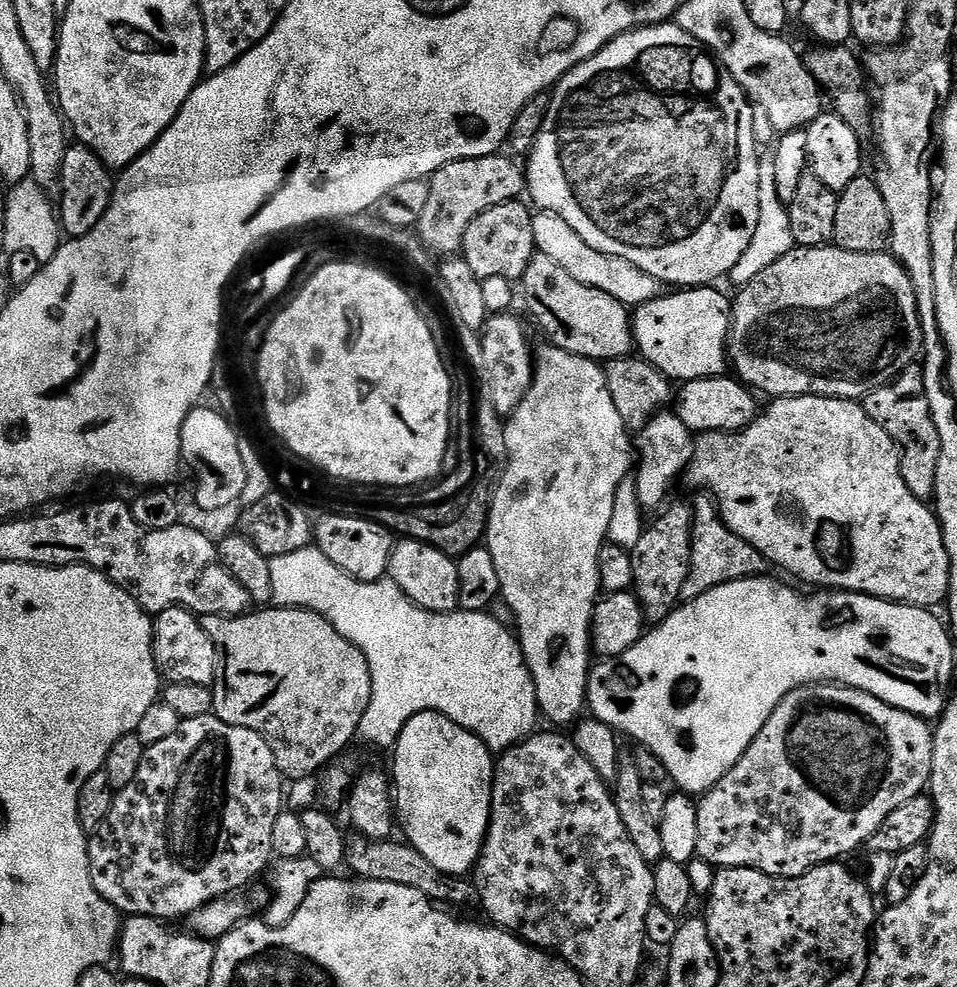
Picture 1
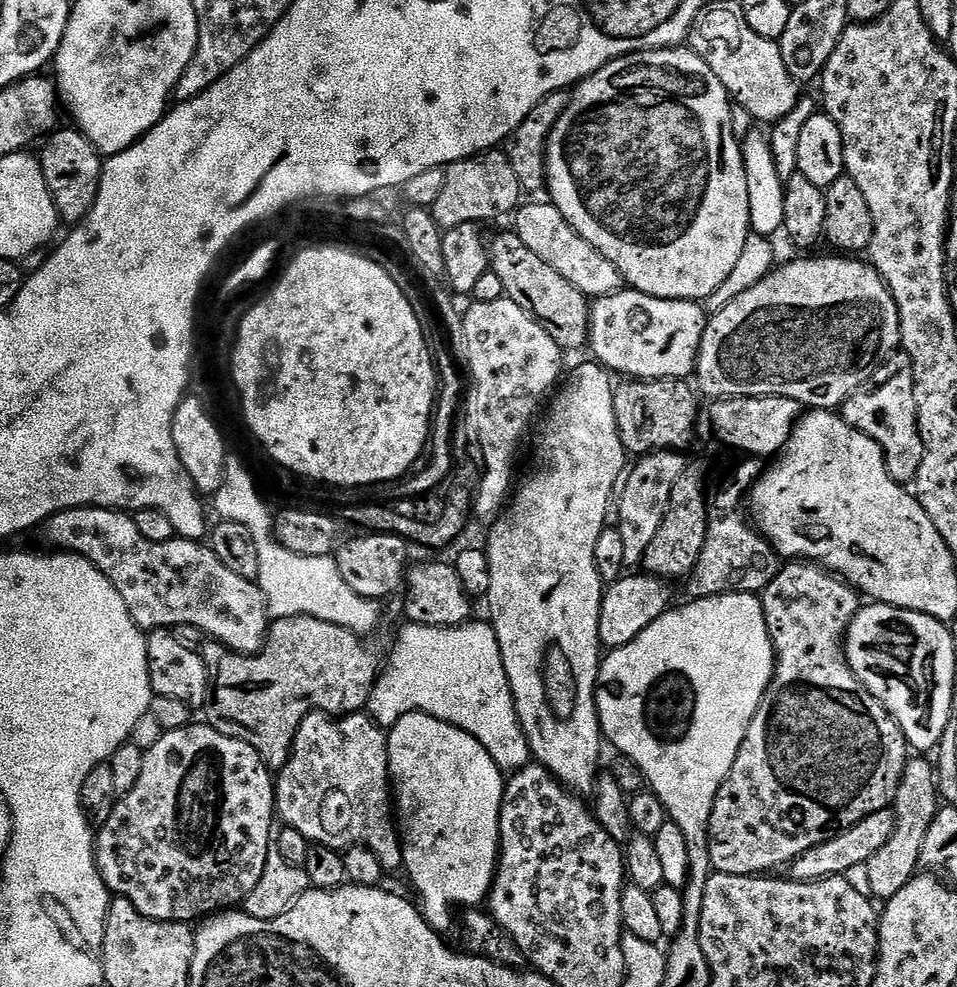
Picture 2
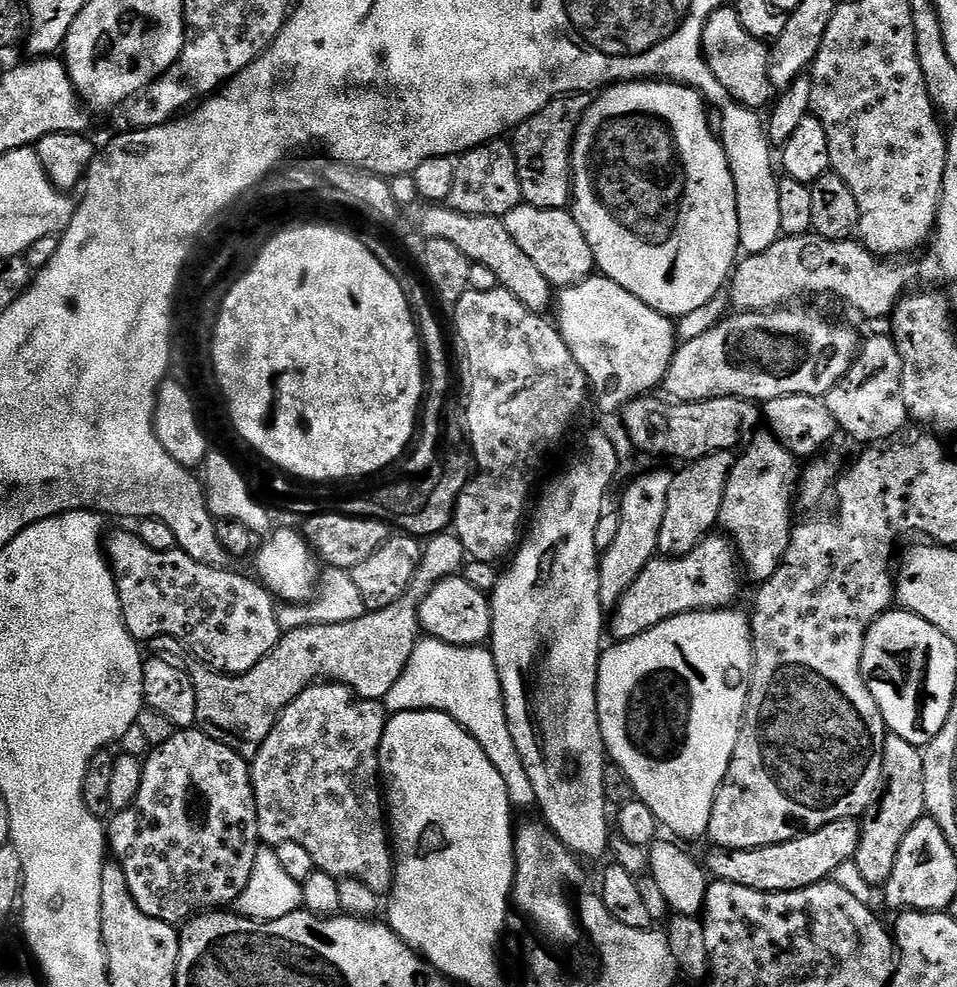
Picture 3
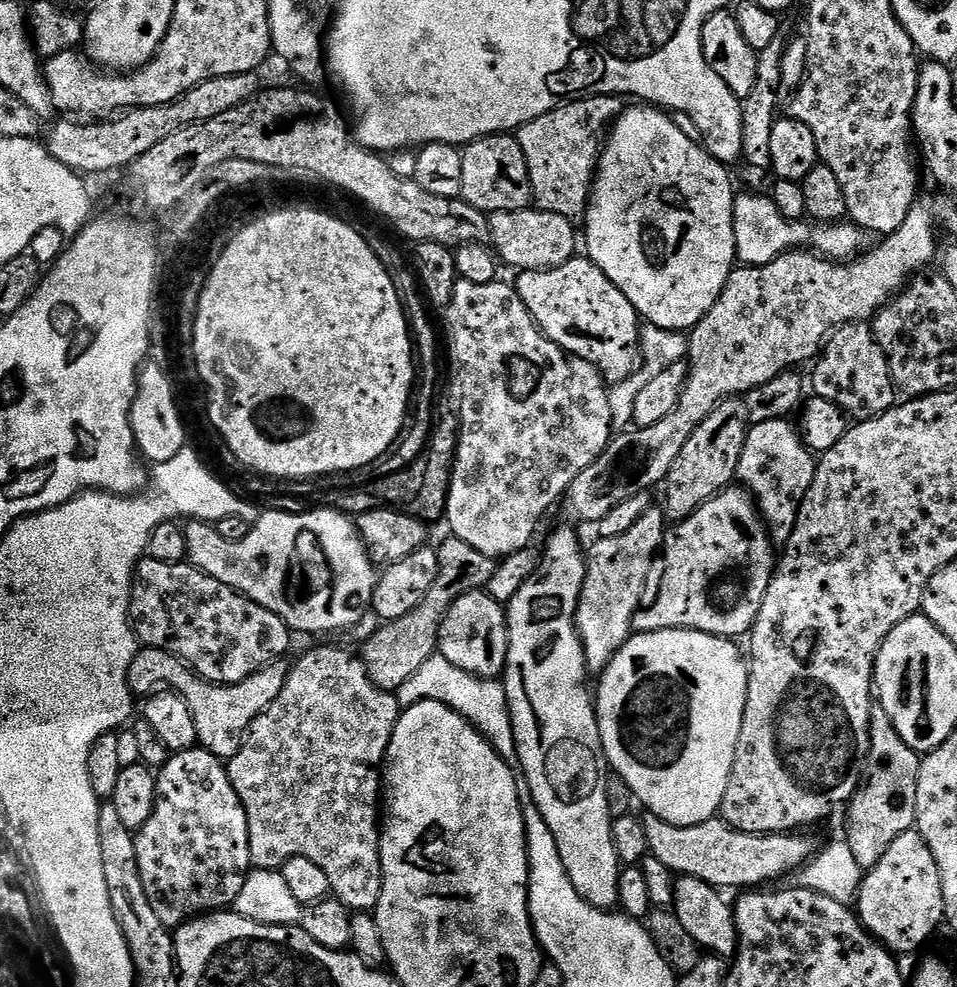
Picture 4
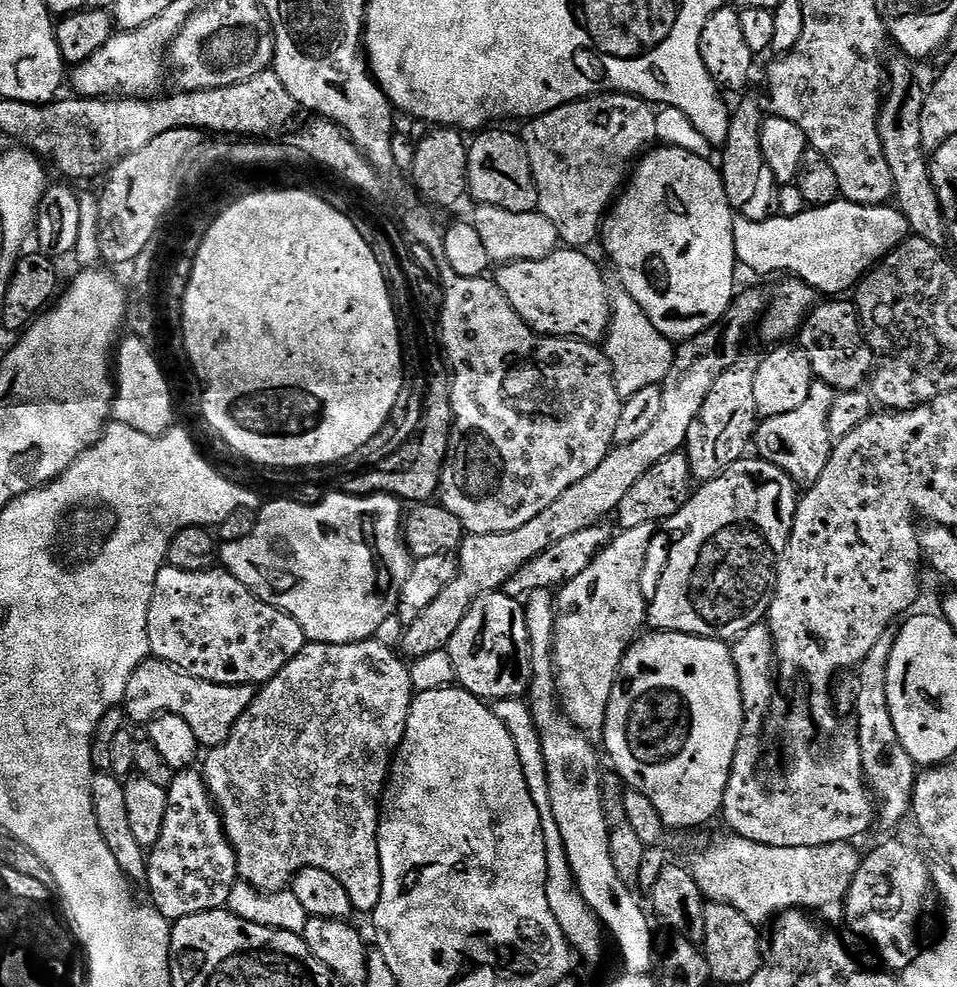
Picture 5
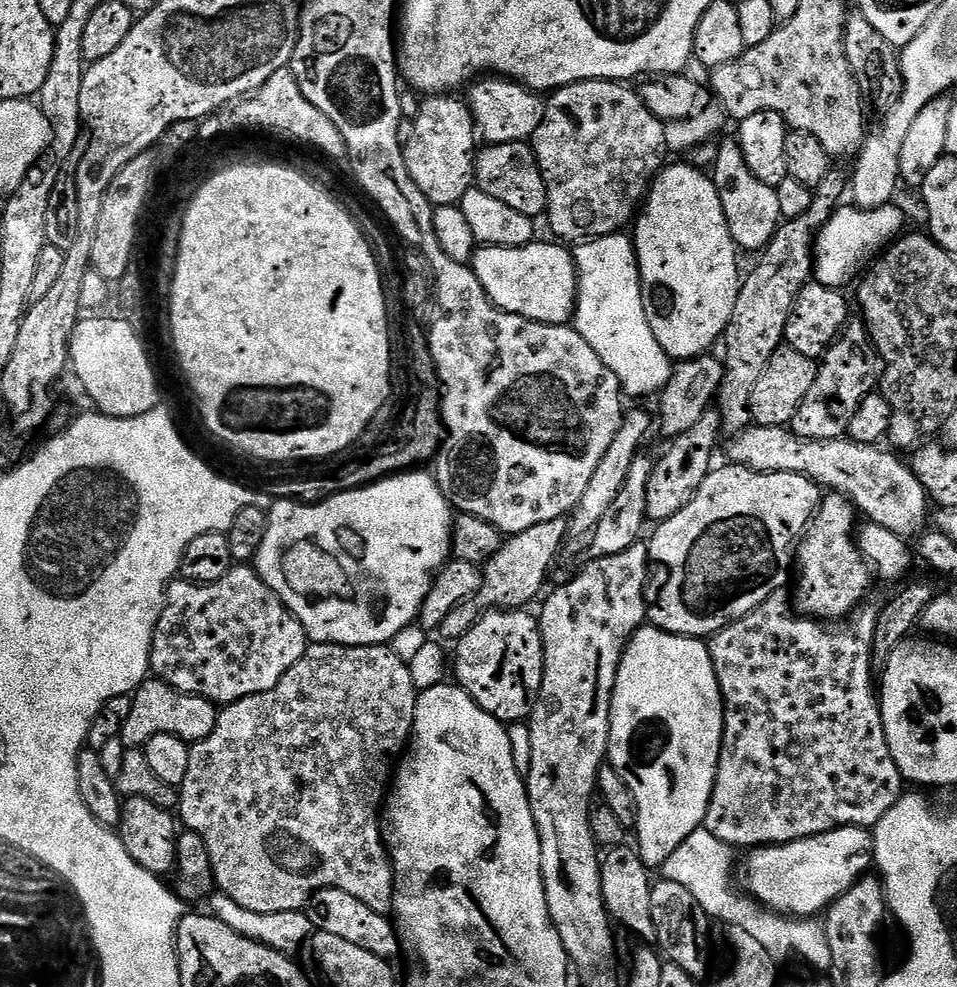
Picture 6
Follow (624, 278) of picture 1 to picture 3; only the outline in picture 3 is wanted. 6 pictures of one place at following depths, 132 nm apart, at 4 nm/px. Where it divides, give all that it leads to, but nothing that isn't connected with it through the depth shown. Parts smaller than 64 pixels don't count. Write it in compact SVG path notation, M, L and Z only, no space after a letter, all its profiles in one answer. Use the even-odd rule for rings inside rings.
M523 202L502 217L510 238L518 242L520 249L526 253L534 266L542 270L548 283L557 289L573 288L597 271L596 259L582 234L582 226L572 217L571 211L562 208L535 208Z

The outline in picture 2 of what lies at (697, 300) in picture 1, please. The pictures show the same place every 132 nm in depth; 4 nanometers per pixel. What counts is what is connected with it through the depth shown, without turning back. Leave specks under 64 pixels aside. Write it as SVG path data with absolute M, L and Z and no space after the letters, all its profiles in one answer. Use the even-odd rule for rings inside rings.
M621 290L609 296L601 296L591 301L589 317L590 349L592 348L593 354L597 356L593 357L595 357L603 367L607 368L609 373L617 374L616 372L621 372L621 377L634 380L683 380L691 377L696 371L696 359L700 353L700 343L702 342L705 323L705 309L695 300L663 300L657 296L647 296L645 292Z

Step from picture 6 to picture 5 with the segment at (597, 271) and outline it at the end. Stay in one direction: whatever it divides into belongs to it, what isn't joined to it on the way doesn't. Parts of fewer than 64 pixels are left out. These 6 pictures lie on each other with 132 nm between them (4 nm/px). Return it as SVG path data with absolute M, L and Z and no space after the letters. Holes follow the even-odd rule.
M623 290L617 292L617 296L615 293L610 300L610 319L608 321L606 351L609 360L612 361L612 376L616 379L618 394L621 398L627 398L638 394L638 390L646 390L646 386L654 386L655 384L663 385L666 374L670 374L670 366L676 357L676 348L674 347L673 341L667 340L656 329L652 319L641 310L638 302L634 302L634 298L630 298L628 292Z

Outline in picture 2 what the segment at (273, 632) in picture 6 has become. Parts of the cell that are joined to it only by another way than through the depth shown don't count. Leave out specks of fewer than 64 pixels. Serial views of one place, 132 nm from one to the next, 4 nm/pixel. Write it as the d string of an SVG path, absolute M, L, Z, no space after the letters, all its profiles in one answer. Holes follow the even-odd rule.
M71 508L54 514L42 525L44 540L49 549L61 552L73 552L91 562L105 578L122 594L122 602L126 602L126 610L130 610L130 618L145 633L156 628L181 630L180 628L197 628L205 632L205 637L219 640L232 652L241 652L244 656L252 656L264 649L264 637L270 627L268 603L259 583L246 578L238 578L234 570L222 566L218 562L218 554L212 552L207 543L199 540L175 539L170 542L150 542L142 538L135 519L127 512L117 512L114 508Z

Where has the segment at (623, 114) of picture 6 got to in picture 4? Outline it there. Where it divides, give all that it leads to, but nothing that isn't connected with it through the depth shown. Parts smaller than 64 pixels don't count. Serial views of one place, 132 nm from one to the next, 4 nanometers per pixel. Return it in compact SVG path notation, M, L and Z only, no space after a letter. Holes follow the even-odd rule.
M581 96L520 127L515 138L522 146L522 154L526 154L535 207L541 212L562 214L573 222L583 217L588 211L602 141L625 107L619 96Z

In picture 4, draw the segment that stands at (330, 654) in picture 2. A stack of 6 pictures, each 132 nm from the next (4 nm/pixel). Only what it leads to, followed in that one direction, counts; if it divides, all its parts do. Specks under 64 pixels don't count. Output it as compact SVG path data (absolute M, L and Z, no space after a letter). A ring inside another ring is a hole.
M447 538L438 544L438 574L434 578L434 586L426 590L422 602L410 610L410 614L402 614L402 618L381 623L380 629L364 644L362 659L370 678L378 687L387 692L395 693L426 662L437 655L440 643L440 627L444 615L454 606L454 602L462 594L487 589L490 574L494 574L497 561L491 556L482 554L466 542L455 538ZM141 647L130 662L128 684L140 698L151 696L161 686L167 686L171 691L177 692L186 702L186 706L190 706L190 714L194 714L199 747L227 762L234 754L238 754L244 735L250 730L254 718L266 711L274 702L274 698L278 698L278 694L282 694L289 667L289 661L281 658L237 684L211 684L209 680L202 679L193 668L188 667L179 656L166 650Z

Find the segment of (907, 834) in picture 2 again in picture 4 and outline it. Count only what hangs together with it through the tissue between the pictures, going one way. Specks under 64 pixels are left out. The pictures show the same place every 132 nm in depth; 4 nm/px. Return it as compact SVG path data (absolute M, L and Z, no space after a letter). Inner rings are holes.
M873 707L868 723L868 757L864 759L860 785L846 805L848 821L842 833L861 870L873 868L882 854L890 850L890 842L894 842L898 834L915 829L921 759L921 753L915 752L898 734L886 710Z

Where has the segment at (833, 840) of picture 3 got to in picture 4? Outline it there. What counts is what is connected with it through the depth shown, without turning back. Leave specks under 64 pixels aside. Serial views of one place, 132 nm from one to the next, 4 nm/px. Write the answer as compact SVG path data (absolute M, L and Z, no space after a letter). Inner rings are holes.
M648 814L643 817L642 823L649 856L658 858L658 862L662 862L662 866L669 868L677 877L698 878L719 890L759 889L767 885L764 884L767 880L780 880L792 871L793 875L818 851L818 844L810 837L804 836L808 834L750 834L734 830L720 818L713 818L701 824L680 826Z

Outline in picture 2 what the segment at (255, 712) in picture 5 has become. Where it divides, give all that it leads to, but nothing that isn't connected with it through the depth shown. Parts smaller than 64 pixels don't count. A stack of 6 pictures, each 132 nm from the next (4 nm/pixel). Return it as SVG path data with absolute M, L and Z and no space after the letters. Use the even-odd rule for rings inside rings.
M312 712L298 726L298 734L292 743L292 753L286 766L279 769L275 777L276 785L276 815L287 827L298 830L308 839L309 845L321 844L327 848L347 850L349 848L368 848L378 858L385 873L400 872L404 866L404 845L400 842L397 821L394 819L394 796L390 791L390 777L388 774L388 732L381 728L371 716L367 714L353 714L351 716L330 716L326 712Z

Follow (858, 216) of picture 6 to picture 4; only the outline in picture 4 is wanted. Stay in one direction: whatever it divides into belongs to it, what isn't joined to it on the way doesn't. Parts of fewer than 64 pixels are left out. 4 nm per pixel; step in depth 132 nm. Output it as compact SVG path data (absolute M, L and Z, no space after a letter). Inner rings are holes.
M742 191L737 195L734 202L734 238L736 239L736 258L741 265L765 264L784 252L807 249L815 242L816 236L822 243L836 248L830 252L831 259L841 262L851 260L865 247L864 229L856 227L851 222L815 228L804 220L787 220L778 210L776 203L767 195L755 196L752 192L743 193Z

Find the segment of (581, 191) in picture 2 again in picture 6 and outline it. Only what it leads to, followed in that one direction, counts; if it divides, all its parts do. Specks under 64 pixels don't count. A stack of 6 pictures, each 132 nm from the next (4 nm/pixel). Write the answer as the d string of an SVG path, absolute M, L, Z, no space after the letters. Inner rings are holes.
M672 164L660 169L652 181L642 207L634 220L634 243L636 246L636 265L640 268L640 285L646 318L658 346L671 356L673 361L695 360L703 357L712 343L723 337L734 314L734 302L738 302L742 271L736 261L738 249L732 240L730 226L722 208L722 198L711 175L699 172L688 164Z

